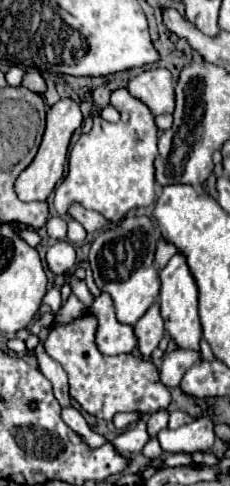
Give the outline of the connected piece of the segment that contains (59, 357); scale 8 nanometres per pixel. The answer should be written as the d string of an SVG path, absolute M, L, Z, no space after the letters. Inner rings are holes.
M91 314L51 330L45 340L45 352L63 366L69 376L69 394L95 418L111 420L117 412L143 412L151 414L165 410L171 402L171 393L163 384L159 384L157 368L151 360L141 358L139 354L117 354L103 356L95 346L95 328L97 320Z

